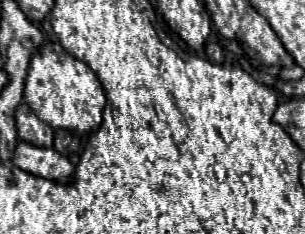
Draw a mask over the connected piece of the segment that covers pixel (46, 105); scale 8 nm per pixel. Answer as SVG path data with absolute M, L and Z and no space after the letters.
M59 43L57 49L41 47L29 63L25 79L25 101L53 129L69 129L75 135L97 131L103 121L103 107L107 103L97 75L79 59L69 55Z

